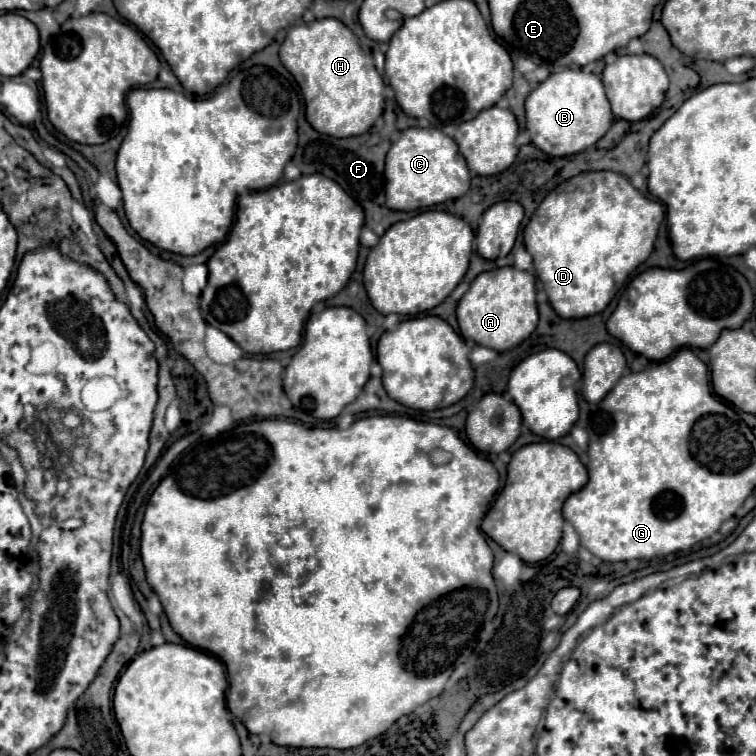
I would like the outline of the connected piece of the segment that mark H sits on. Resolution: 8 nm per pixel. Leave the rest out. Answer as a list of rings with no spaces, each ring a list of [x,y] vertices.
[[[323,18],[291,26],[281,44],[279,58],[301,86],[305,116],[317,132],[335,138],[359,136],[383,114],[383,78],[377,72],[371,54],[359,46],[355,34],[341,20]]]

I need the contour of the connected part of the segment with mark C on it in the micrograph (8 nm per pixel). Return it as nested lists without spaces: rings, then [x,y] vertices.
[[[407,128],[389,148],[385,162],[385,194],[391,210],[413,212],[461,198],[471,186],[469,168],[453,138],[437,128]]]

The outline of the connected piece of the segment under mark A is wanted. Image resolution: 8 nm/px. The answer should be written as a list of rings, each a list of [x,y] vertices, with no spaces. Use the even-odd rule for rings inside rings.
[[[515,266],[481,272],[471,282],[471,288],[465,292],[465,296],[459,300],[457,320],[463,338],[485,348],[505,352],[521,344],[525,338],[531,336],[539,320],[535,302],[535,276]]]

